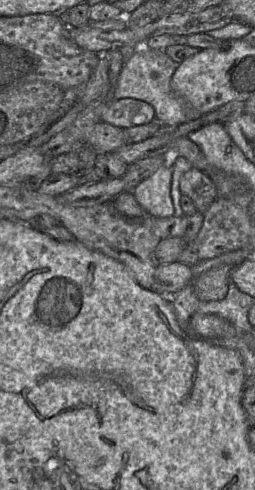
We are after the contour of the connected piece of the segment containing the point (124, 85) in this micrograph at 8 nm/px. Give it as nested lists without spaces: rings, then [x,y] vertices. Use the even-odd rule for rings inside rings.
[[[141,45],[126,59],[116,86],[111,94],[112,98],[134,98],[149,103],[155,112],[155,120],[161,124],[177,127],[188,120],[188,108],[185,101],[178,96],[171,87],[171,79],[177,64],[163,50],[151,49]]]

